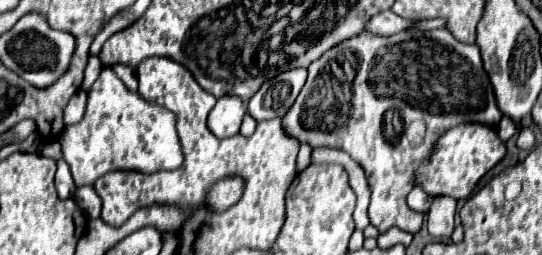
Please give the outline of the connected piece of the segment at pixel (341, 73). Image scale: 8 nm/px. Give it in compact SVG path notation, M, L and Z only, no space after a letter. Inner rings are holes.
M441 28L429 32L403 30L395 36L375 36L361 32L341 42L339 46L333 46L309 66L309 78L291 110L285 114L283 124L287 126L287 134L299 138L299 142L307 142L313 148L331 146L345 150L365 170L371 190L369 220L379 232L397 226L415 234L421 228L423 216L407 206L405 196L415 186L417 170L433 154L439 136L467 122L497 126L501 116L503 114L495 104L493 86L481 66L477 44L463 44L455 40L449 30ZM413 122L425 124L425 136L419 146L411 146L407 136Z

